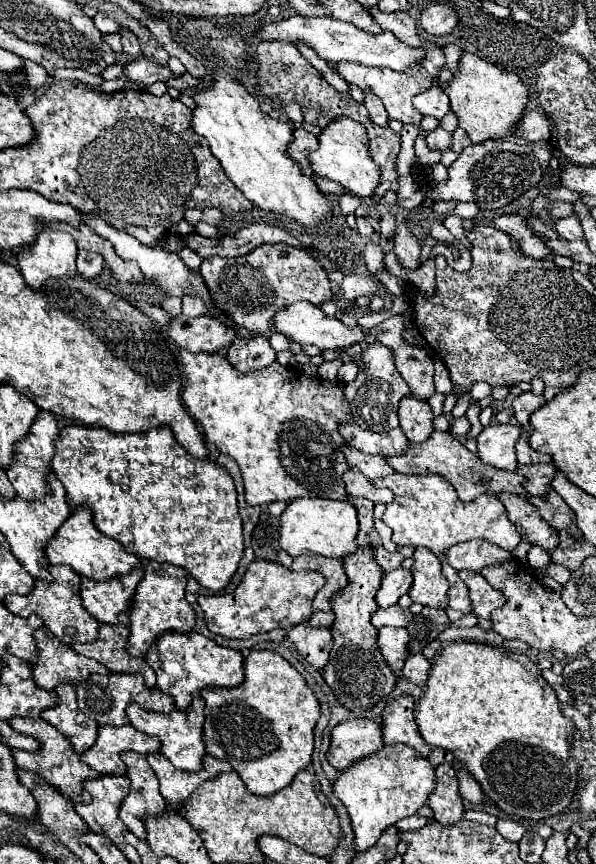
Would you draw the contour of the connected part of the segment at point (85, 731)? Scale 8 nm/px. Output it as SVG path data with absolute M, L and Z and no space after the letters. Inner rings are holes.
M60 684L56 688L56 694L60 696L60 704L44 710L42 720L50 722L70 740L76 752L84 754L96 742L98 724L80 712L76 704L76 690L72 684Z

